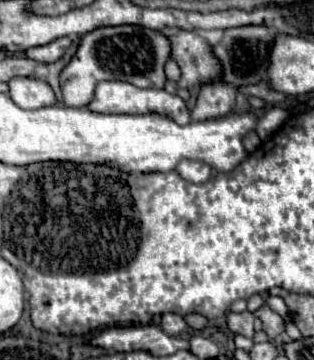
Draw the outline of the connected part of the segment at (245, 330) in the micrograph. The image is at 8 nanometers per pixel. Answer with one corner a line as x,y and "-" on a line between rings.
249,311
229,313
229,315
227,315
227,325
229,325
229,329
231,329
233,333
243,335
243,337
249,337
249,339
253,339
253,335
255,335
253,321
255,321
255,315
249,313

